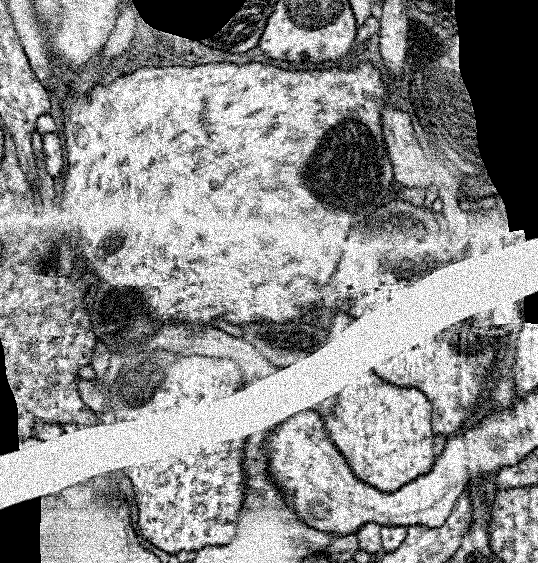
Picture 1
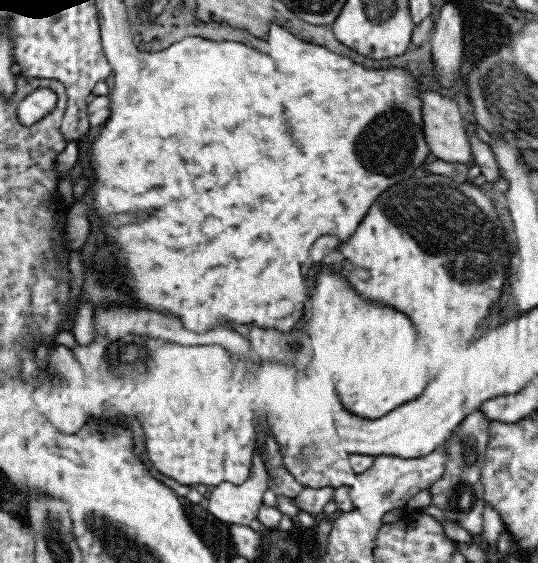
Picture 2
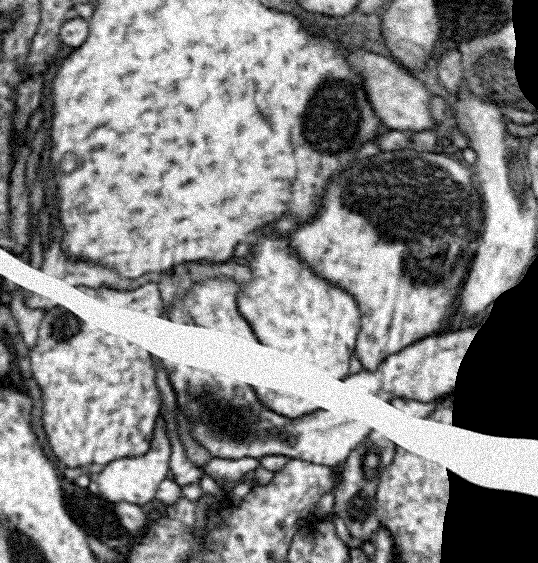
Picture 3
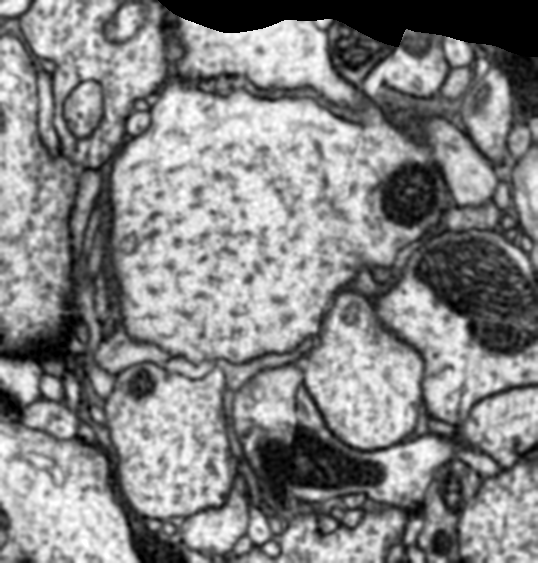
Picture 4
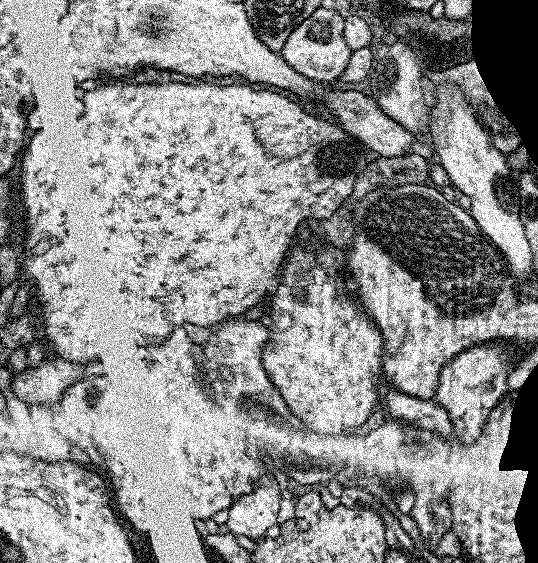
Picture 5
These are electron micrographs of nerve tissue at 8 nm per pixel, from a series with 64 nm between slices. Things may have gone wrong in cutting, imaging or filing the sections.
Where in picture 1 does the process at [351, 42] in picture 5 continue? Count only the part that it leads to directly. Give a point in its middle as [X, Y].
[360, 0]

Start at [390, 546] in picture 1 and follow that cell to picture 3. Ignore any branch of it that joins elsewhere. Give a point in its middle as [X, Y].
[275, 464]

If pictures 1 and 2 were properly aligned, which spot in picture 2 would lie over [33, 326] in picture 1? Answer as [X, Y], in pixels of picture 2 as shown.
[19, 277]

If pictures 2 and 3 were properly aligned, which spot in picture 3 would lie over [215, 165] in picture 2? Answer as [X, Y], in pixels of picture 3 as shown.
[186, 97]

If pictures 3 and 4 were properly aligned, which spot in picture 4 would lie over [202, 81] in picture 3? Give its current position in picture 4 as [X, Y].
[258, 176]

